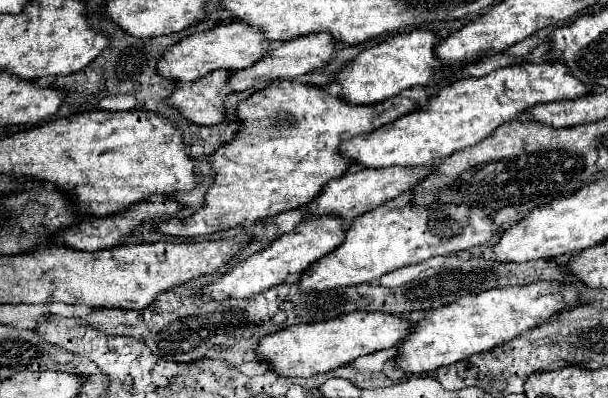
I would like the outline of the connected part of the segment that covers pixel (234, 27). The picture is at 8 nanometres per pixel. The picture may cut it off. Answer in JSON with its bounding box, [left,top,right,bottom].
[158,21,272,81]

